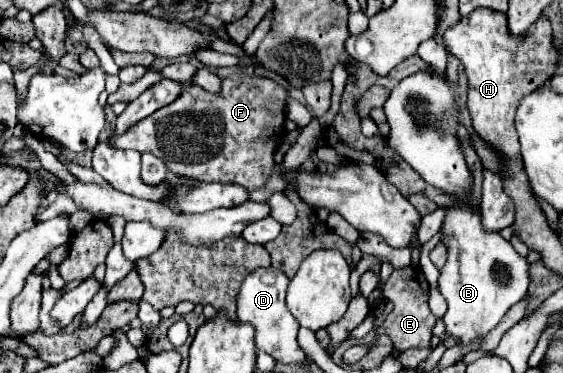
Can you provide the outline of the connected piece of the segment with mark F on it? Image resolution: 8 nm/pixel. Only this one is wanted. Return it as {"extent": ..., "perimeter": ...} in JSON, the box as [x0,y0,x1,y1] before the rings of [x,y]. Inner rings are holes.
{"extent":[113,73,287,191],"perimeter":[[[233,73],[221,81],[221,91],[211,93],[195,83],[183,85],[181,97],[177,101],[165,105],[157,113],[141,119],[133,129],[113,139],[117,149],[135,149],[139,153],[153,153],[161,157],[171,173],[187,175],[201,181],[217,181],[217,183],[237,183],[247,187],[249,191],[261,189],[267,185],[269,177],[275,171],[275,151],[285,137],[285,105],[287,105],[287,89],[277,81],[259,75]]]}

